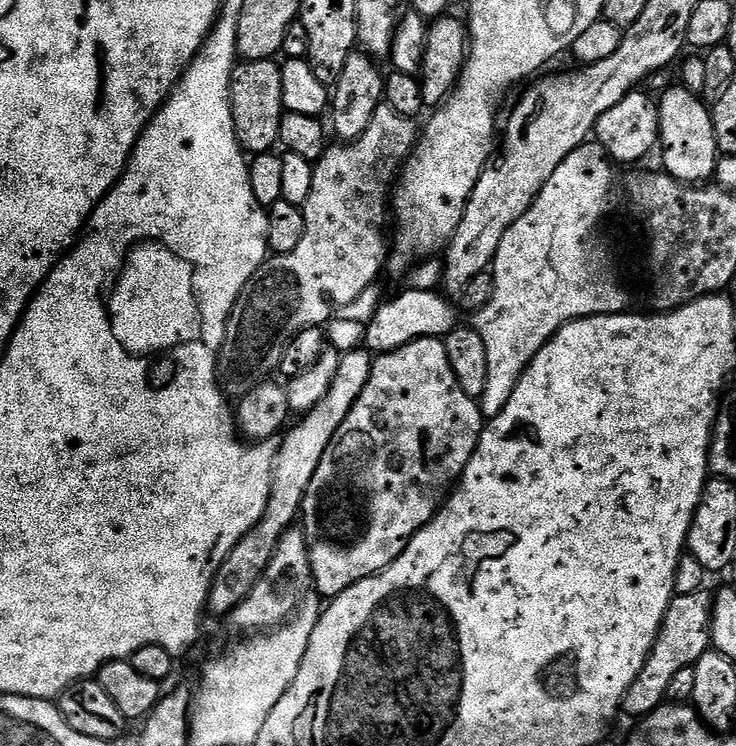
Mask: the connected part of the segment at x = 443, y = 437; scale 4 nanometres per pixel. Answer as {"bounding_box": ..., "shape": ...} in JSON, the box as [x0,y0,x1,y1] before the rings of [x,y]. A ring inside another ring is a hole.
{"bounding_box":[302,336,486,597],"shape":[[[423,336],[417,340],[411,340],[406,346],[393,352],[381,352],[373,359],[370,378],[366,386],[362,386],[362,394],[358,394],[358,402],[354,402],[350,414],[346,414],[346,422],[338,426],[334,438],[326,446],[326,454],[322,454],[322,462],[318,462],[318,470],[314,470],[314,478],[310,478],[310,490],[306,490],[304,499],[302,527],[308,539],[314,588],[321,597],[337,596],[366,578],[385,572],[402,555],[406,546],[414,538],[414,534],[422,531],[436,517],[436,513],[443,508],[445,500],[455,489],[460,475],[466,470],[478,446],[480,436],[484,433],[485,423],[486,417],[480,413],[479,403],[473,397],[467,396],[462,386],[458,386],[458,378],[454,378],[454,370],[450,370],[450,358],[446,358],[446,346],[443,339]]]}

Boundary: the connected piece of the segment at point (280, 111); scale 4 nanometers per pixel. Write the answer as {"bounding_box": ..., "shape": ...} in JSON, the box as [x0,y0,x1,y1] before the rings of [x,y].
{"bounding_box":[230,59,284,154],"shape":[[[275,59],[246,60],[232,71],[230,102],[236,141],[248,154],[273,151],[280,144],[280,123],[284,117],[282,67]]]}

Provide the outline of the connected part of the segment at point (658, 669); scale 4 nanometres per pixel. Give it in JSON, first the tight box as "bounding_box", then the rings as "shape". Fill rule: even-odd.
{"bounding_box":[623,592,713,718],"shape":[[[682,592],[673,595],[646,666],[642,666],[638,678],[634,678],[630,690],[624,695],[623,711],[628,711],[630,715],[636,716],[635,718],[649,716],[655,708],[665,703],[668,700],[670,681],[681,670],[691,668],[698,662],[698,658],[702,658],[702,654],[706,654],[712,648],[713,593]]]}

